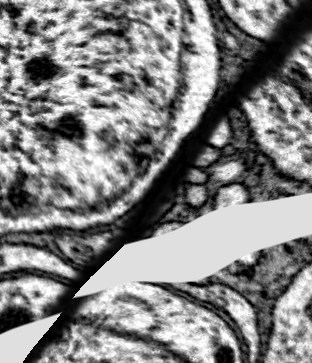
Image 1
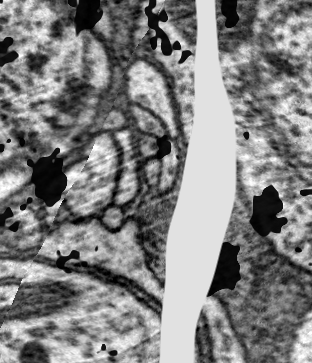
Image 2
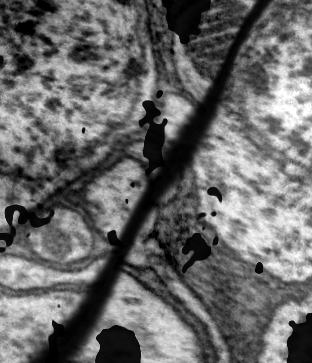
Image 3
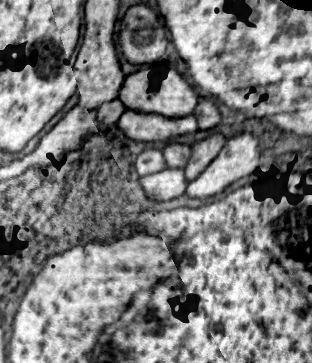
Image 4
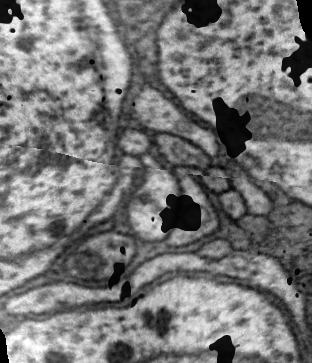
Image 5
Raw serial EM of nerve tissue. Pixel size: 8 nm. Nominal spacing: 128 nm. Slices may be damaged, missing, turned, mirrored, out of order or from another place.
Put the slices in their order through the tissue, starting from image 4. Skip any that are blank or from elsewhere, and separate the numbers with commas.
4, 2, 3, 5, 1

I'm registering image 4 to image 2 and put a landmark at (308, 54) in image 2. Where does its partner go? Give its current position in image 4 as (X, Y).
(254, 313)

